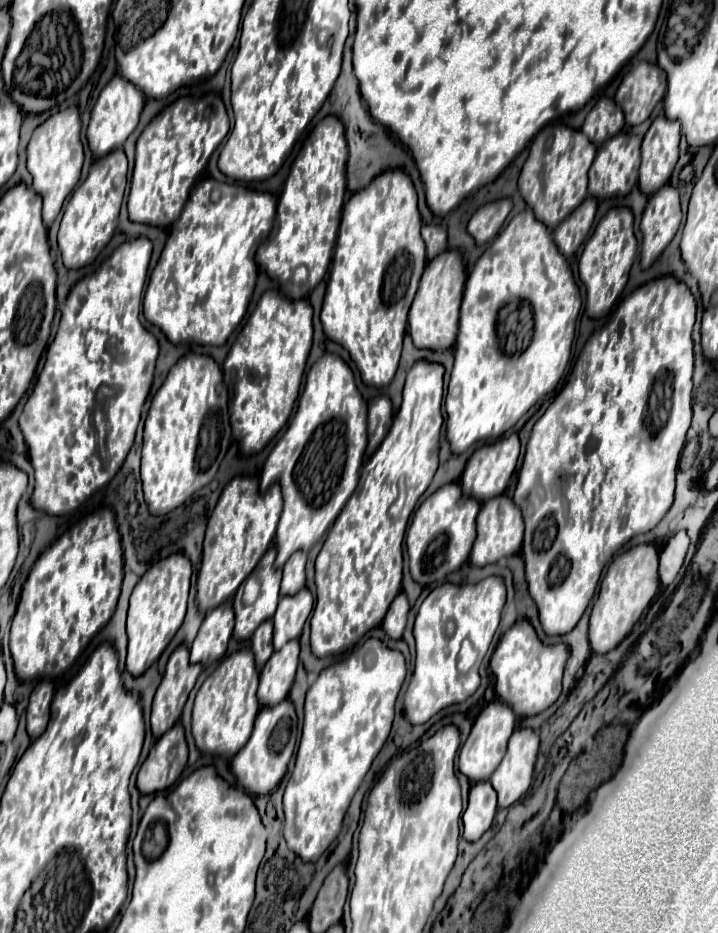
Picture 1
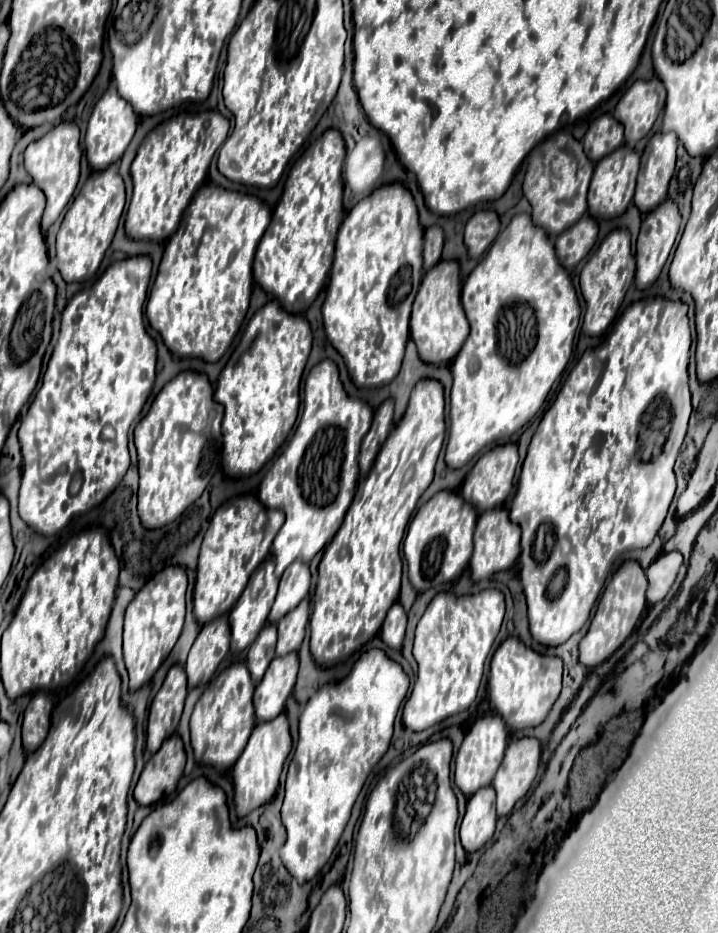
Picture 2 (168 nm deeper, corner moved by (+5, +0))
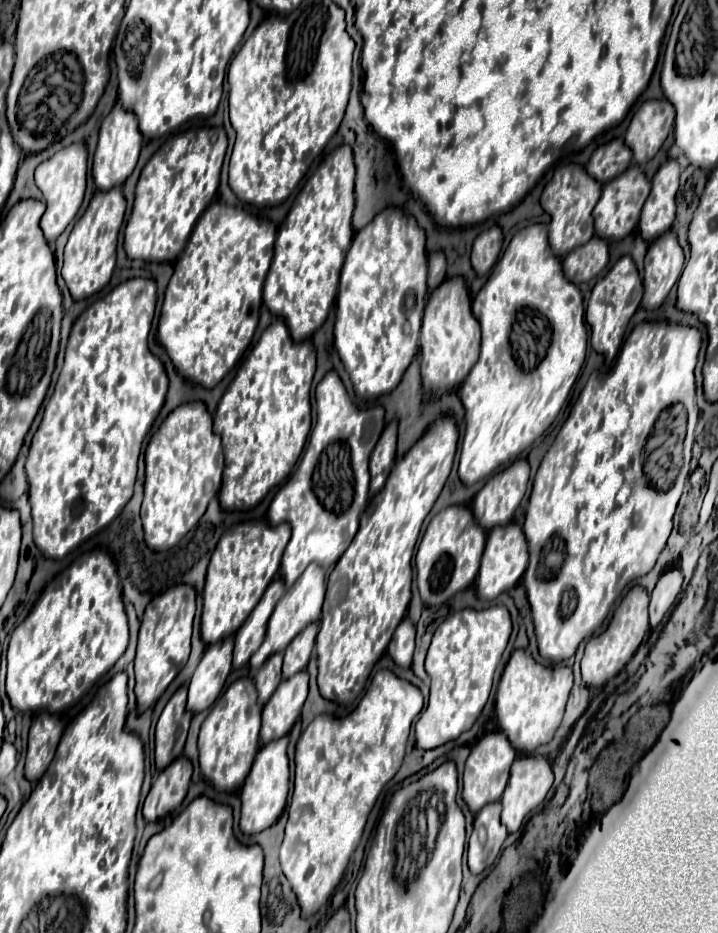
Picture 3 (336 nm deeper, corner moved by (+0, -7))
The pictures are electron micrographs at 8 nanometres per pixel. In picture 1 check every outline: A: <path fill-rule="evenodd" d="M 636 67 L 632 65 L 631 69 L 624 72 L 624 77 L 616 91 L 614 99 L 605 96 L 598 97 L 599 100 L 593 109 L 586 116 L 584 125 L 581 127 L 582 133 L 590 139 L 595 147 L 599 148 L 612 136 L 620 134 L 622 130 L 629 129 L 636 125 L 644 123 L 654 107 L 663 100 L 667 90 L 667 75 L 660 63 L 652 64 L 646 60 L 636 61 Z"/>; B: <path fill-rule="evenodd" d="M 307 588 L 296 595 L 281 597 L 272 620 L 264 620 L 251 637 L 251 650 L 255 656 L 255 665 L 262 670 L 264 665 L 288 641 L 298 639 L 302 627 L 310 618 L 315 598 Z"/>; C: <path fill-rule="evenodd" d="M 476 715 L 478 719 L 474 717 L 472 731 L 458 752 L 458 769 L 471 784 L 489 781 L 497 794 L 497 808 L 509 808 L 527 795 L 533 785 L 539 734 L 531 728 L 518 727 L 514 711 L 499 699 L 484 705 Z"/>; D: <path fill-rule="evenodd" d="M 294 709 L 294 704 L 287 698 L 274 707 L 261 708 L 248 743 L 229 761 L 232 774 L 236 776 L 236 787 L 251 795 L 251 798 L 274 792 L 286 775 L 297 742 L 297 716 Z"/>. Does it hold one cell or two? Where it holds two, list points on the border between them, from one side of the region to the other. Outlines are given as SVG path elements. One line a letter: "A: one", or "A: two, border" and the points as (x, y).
A: two, border (614, 99), (614, 102), (623, 113), (626, 128)
B: two, border (271, 620), (272, 646), (274, 649)
C: two, border (517, 726), (511, 732), (503, 757), (489, 777), (489, 780)
D: one

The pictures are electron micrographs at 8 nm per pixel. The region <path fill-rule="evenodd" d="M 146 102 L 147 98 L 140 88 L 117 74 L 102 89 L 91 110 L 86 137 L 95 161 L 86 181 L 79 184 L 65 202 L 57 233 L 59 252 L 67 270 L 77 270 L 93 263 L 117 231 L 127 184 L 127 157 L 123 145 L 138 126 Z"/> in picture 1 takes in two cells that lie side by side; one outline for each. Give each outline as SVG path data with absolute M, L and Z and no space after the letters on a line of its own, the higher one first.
M117 74L112 77L108 85L102 89L91 110L90 122L86 131L88 145L95 159L106 157L116 149L123 149L124 142L138 126L140 113L146 102L147 98L141 93L140 88L129 83L127 79L123 79L123 75Z
M116 149L106 157L95 159L86 181L79 184L65 202L57 241L63 265L67 270L77 270L93 263L115 235L126 191L126 158L123 149Z

